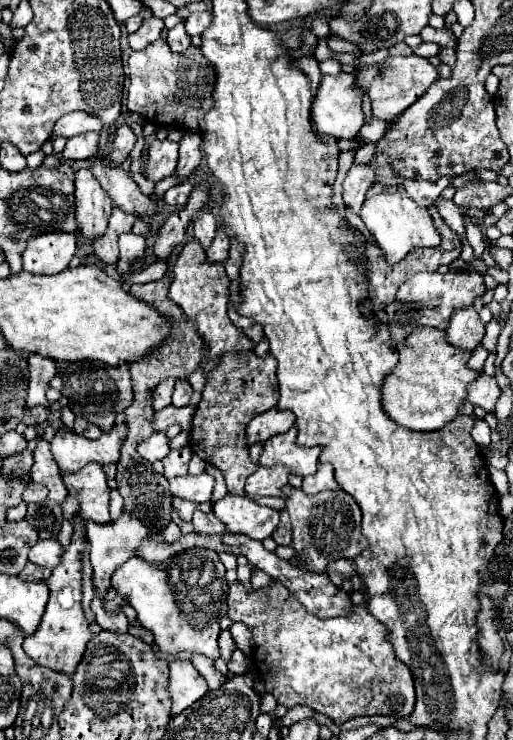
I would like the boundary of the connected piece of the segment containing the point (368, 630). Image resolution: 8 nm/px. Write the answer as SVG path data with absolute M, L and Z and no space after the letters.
M240 582L230 584L228 594L228 618L234 622L244 622L254 634L254 664L260 668L266 690L278 700L278 704L286 708L294 708L304 704L314 712L326 714L334 720L334 724L344 724L358 714L384 714L406 718L414 712L416 692L414 680L410 676L410 668L400 662L394 654L394 646L386 638L386 628L378 622L364 606L356 606L348 616L336 618L318 618L286 590L280 582L272 582L262 590L254 590L248 594L242 590Z

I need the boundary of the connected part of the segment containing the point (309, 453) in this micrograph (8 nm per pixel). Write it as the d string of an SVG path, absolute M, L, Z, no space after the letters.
M290 428L284 434L272 436L264 442L264 452L260 456L260 466L272 468L274 464L288 466L292 474L302 472L310 476L318 470L318 456L320 448L304 448L296 444L296 428Z

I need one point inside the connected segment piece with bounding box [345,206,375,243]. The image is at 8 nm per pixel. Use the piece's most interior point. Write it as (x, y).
(354, 220)

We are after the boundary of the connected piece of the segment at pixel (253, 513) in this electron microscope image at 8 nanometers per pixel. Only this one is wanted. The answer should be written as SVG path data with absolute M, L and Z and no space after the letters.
M228 494L214 504L216 518L226 526L228 534L244 534L252 540L264 540L272 536L280 518L278 510L260 506L244 496Z

